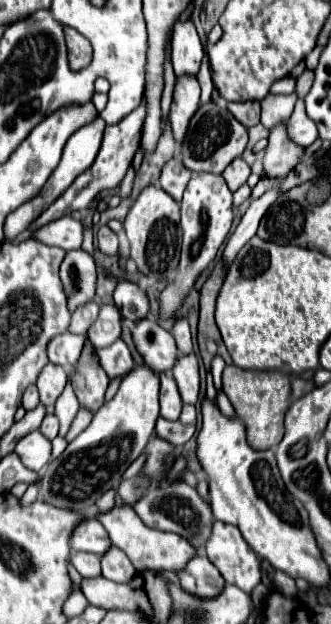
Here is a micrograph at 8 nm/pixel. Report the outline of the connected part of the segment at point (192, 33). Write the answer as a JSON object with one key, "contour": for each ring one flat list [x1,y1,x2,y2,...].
{"contour":[[192,19,178,21,172,35,172,63,174,73,196,75,202,61,202,41]]}

